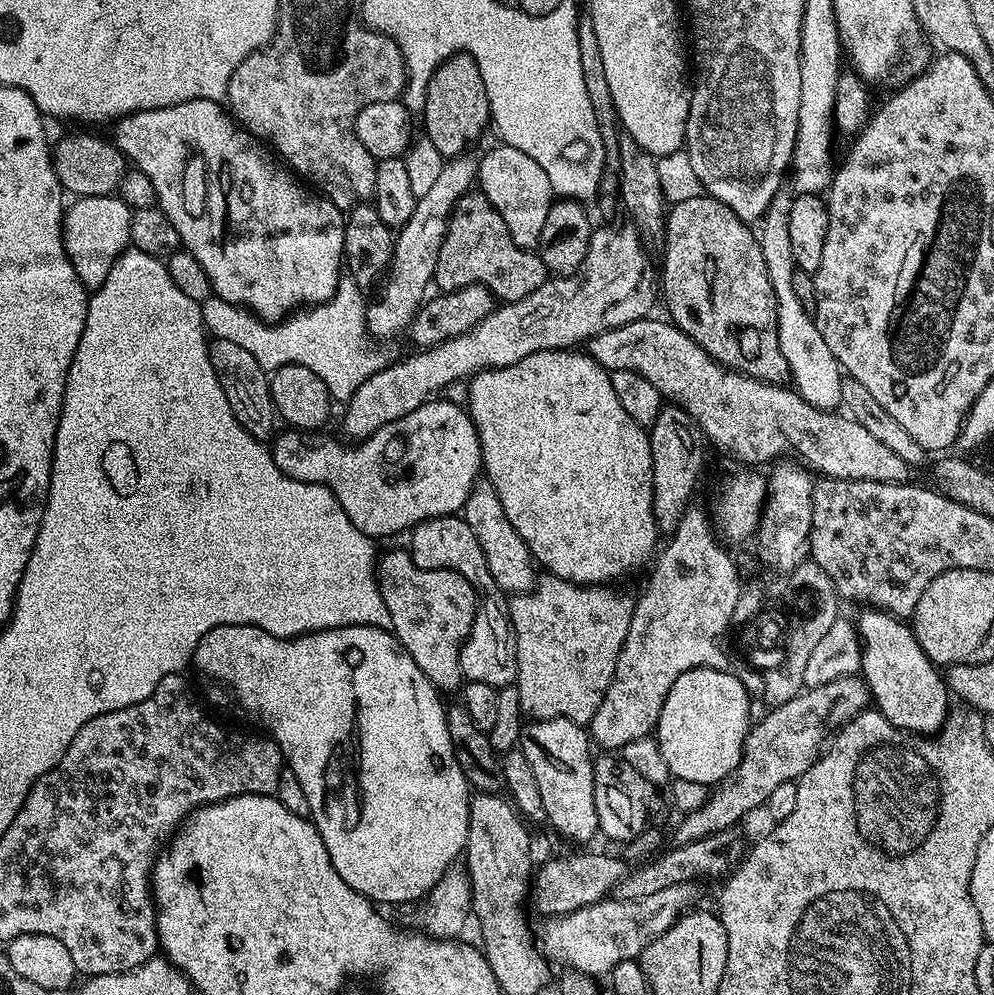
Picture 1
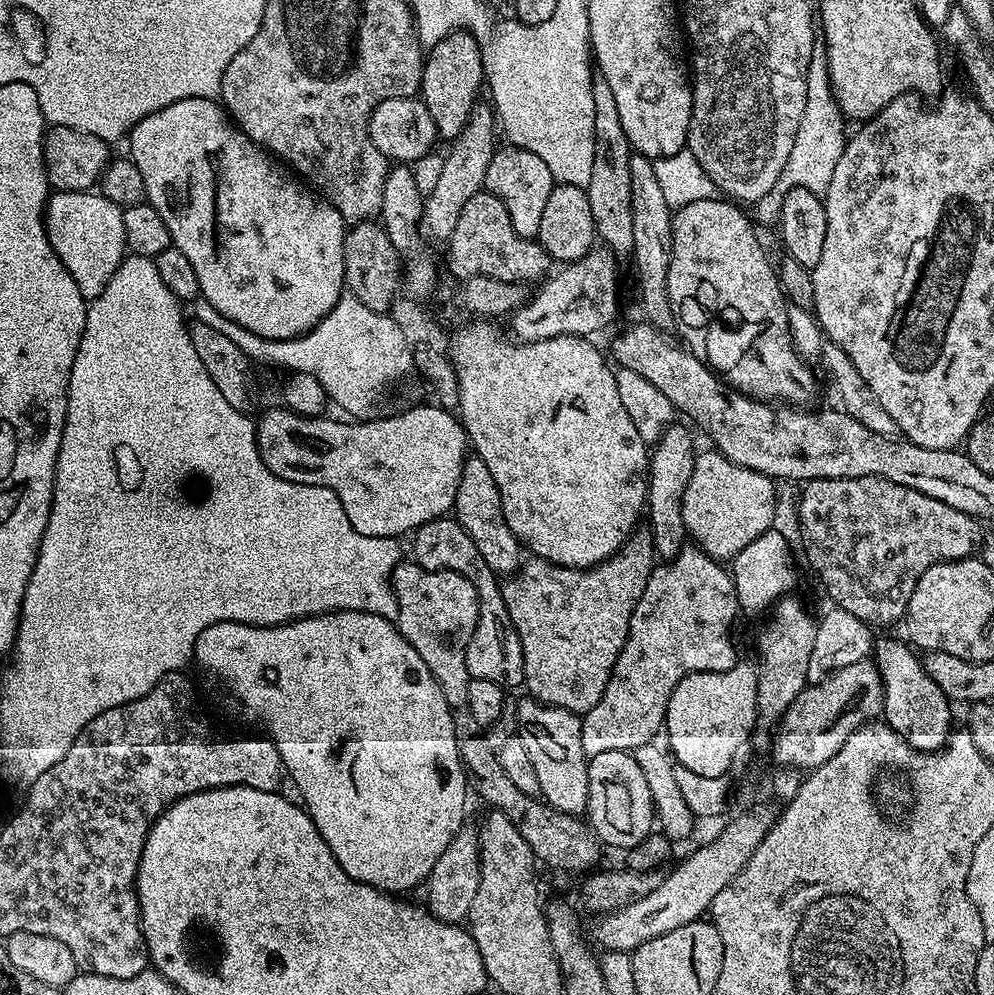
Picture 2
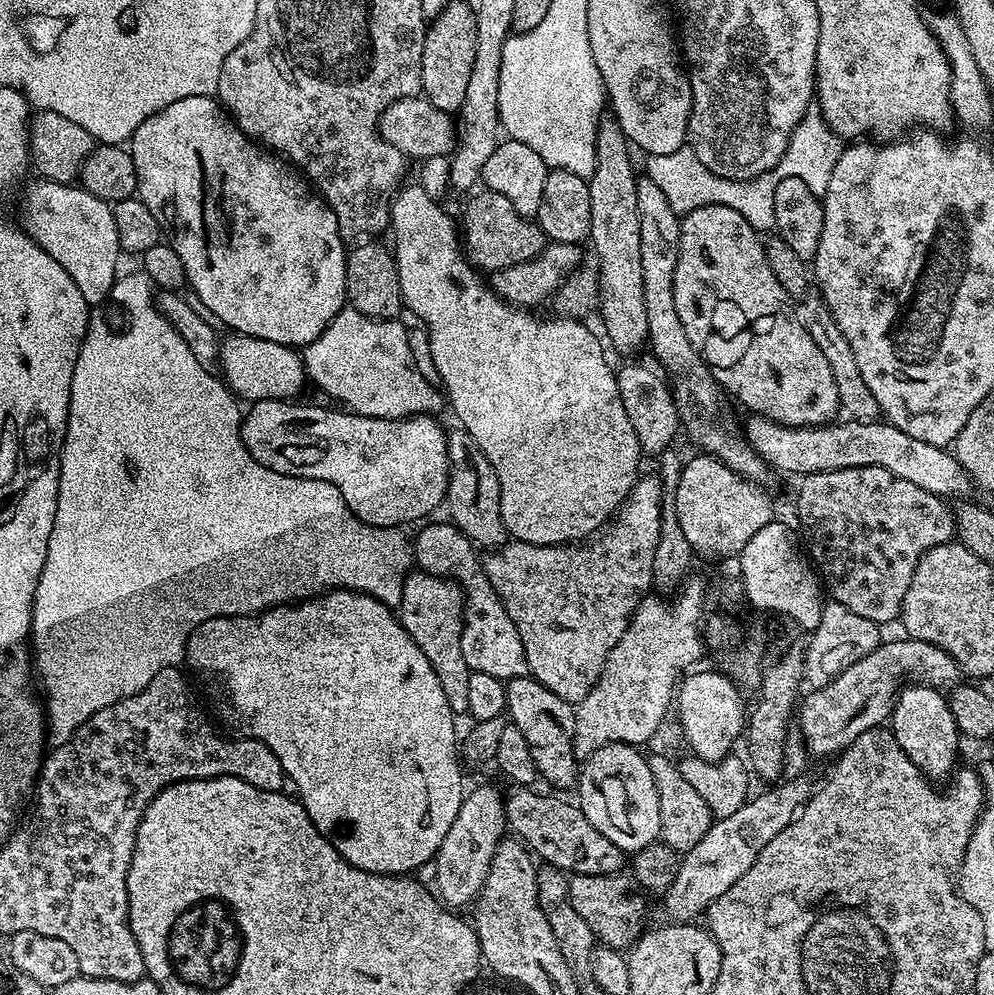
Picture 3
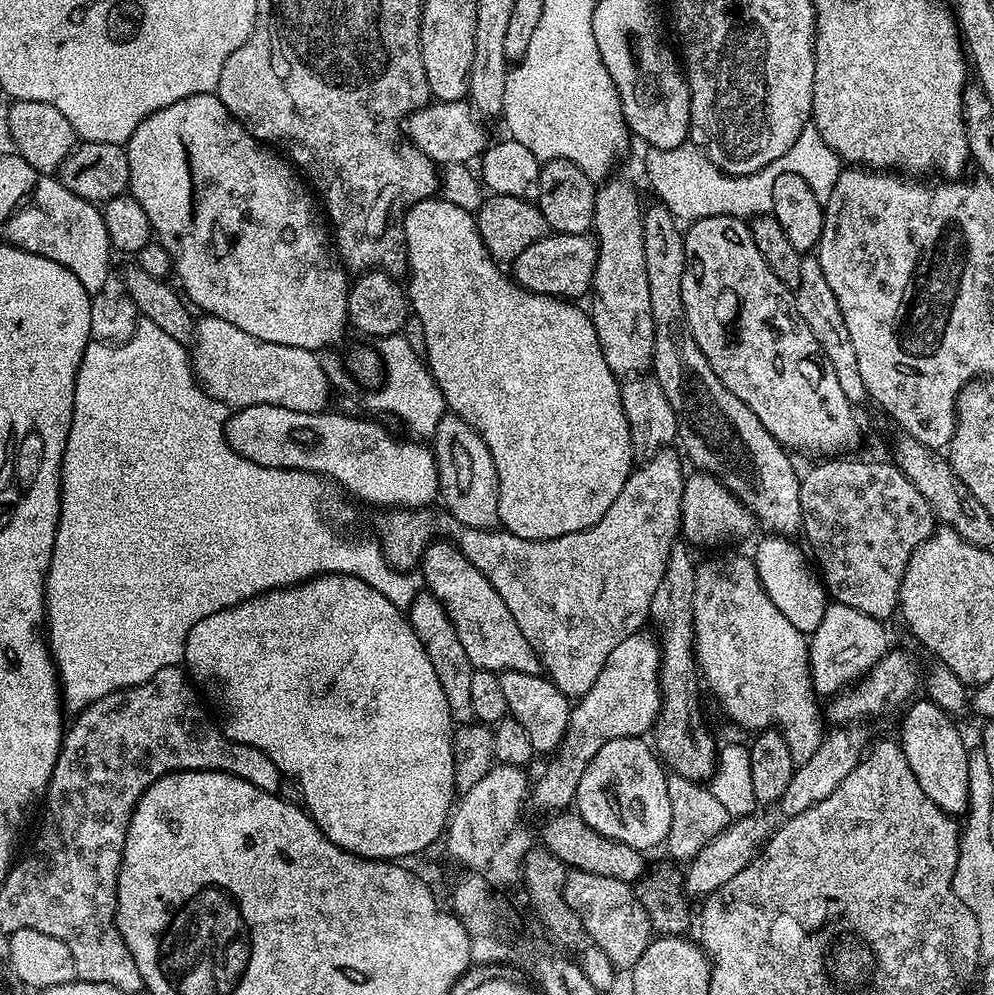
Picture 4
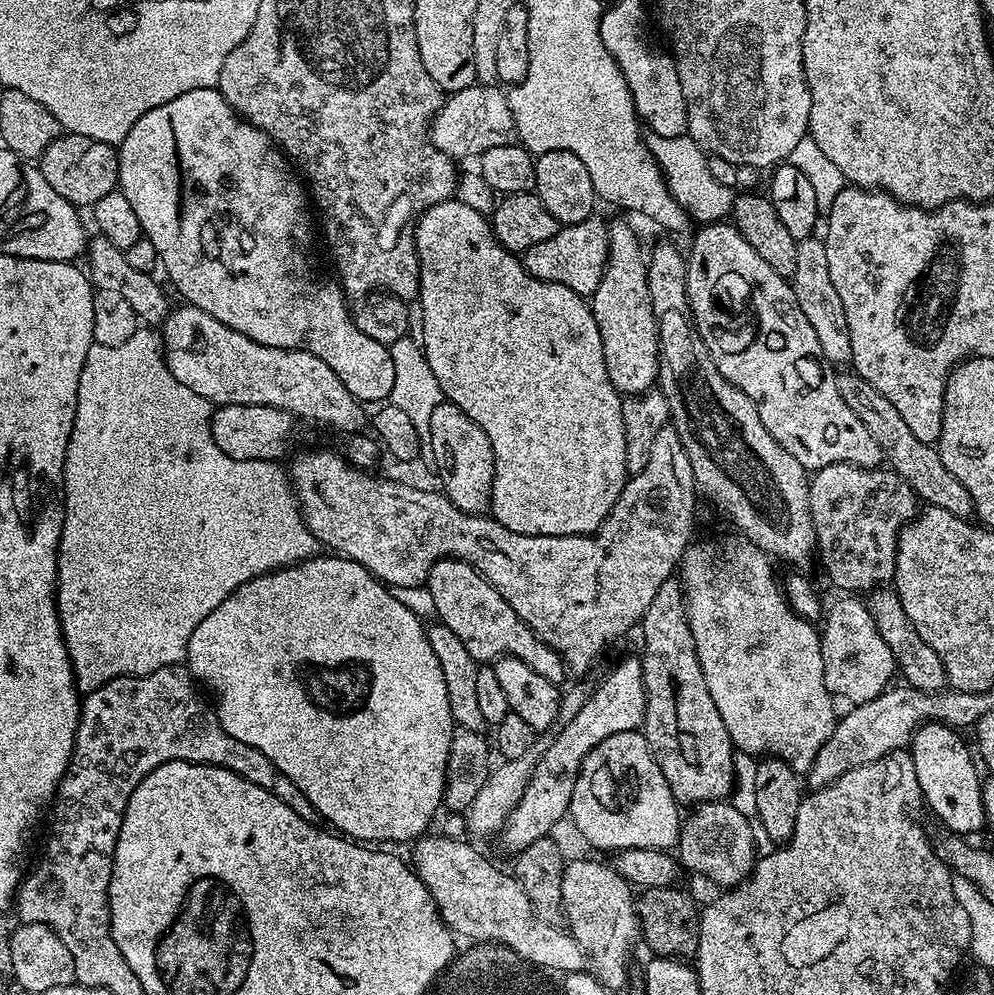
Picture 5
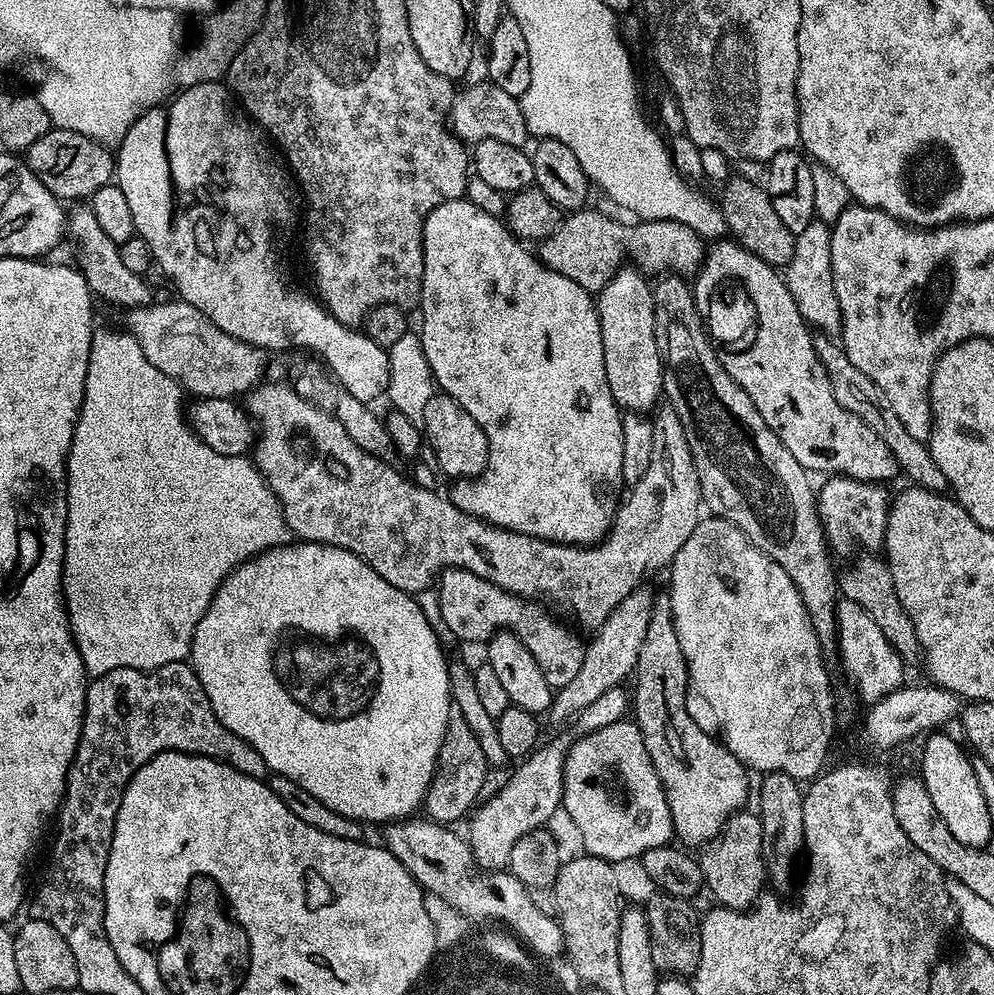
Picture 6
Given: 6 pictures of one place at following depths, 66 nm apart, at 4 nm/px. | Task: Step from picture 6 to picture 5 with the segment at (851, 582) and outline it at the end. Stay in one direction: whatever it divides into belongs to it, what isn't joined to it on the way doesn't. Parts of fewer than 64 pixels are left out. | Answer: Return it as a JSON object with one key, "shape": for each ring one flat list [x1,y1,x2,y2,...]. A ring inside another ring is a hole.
{"shape":[[881,586,867,593,866,603,870,610,870,618,874,618,874,626,878,626,878,634,882,634,886,646,890,646,890,654,894,654,899,675,904,675,903,683,909,688,917,688,923,692,945,691,948,679,942,666,942,658,938,658,934,646,922,642,918,630,914,630,914,622,910,622,906,610,902,610,902,602,895,587]]}

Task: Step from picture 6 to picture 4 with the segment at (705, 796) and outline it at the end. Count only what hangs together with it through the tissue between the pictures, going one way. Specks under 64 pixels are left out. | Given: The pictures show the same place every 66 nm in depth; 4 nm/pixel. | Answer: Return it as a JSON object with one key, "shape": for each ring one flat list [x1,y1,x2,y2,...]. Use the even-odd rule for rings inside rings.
{"shape":[[677,542,670,550,666,572,662,574,662,582,658,582,658,590,654,590,654,602,650,602,648,611,651,623,656,623,660,645,660,713,654,725,654,748,675,775,695,782,708,782,716,769,718,743,708,733,704,716,700,713,702,676,694,651,696,631,692,629,697,561,692,560,688,550,689,545,684,542]]}

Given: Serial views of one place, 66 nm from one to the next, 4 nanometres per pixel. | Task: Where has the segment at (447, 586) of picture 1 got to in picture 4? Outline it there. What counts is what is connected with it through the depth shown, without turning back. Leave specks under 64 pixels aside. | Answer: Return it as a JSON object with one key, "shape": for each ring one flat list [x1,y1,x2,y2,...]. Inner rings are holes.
{"shape":[[421,590,416,593,414,602,406,609,408,625,418,634,422,646,426,650,426,658,430,658,430,666,434,666,434,674,438,674,438,682,442,686,442,694,446,694,446,706,450,706,450,714,457,725,471,724,474,717,470,710,470,678,473,674,470,658,466,658,466,650,458,638,458,630,454,630,454,622,446,614,442,602,434,598,431,592]]}

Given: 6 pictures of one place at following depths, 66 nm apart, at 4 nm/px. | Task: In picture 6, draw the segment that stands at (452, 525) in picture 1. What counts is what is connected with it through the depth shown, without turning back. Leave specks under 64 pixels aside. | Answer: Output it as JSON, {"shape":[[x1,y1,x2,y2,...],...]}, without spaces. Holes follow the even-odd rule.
{"shape":[[461,568,444,569,438,577,435,591,438,602,442,602,442,618,450,630,454,630,460,642,466,641,468,628,476,628,479,624,487,630,511,630,523,642,526,650,534,654,534,662,542,666,542,674,546,674,546,682,553,690,565,687,577,677,582,667,585,641,567,632,562,625,555,624,546,613,539,612,535,603,502,590,494,586,494,582,486,582,486,578,478,578,478,574,470,574]]}

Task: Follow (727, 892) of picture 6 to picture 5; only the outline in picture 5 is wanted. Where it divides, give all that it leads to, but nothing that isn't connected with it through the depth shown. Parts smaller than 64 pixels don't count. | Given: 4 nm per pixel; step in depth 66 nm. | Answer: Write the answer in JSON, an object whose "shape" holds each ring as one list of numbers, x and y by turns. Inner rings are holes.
{"shape":[[709,802,695,805,692,812,683,817,680,825,678,859,685,869,701,872,717,884,717,889,727,890,741,884,758,859,756,836,752,833,753,821,738,814,731,802]]}

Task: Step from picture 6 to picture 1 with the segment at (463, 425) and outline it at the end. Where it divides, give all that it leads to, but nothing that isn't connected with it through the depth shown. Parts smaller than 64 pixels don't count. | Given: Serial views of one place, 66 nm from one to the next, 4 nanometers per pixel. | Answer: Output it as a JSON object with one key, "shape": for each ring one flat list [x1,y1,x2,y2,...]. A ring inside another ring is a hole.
{"shape":[[487,478,476,481,472,487,470,498,462,509,462,519,474,538,478,538,478,546,482,546,482,554,486,554,486,566,494,578,496,587,505,594,531,592,536,587,538,565,532,558,532,551,526,546,522,534,510,526,510,518,506,518,506,510,502,510,502,498,498,498,498,490]]}

